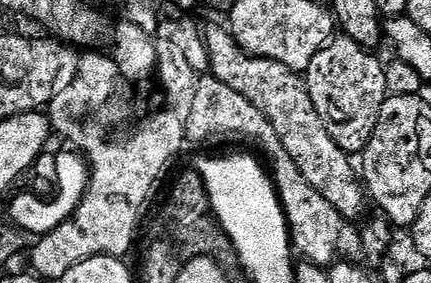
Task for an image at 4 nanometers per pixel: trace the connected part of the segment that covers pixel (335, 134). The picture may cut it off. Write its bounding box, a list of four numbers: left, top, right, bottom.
[306,34,390,154]

